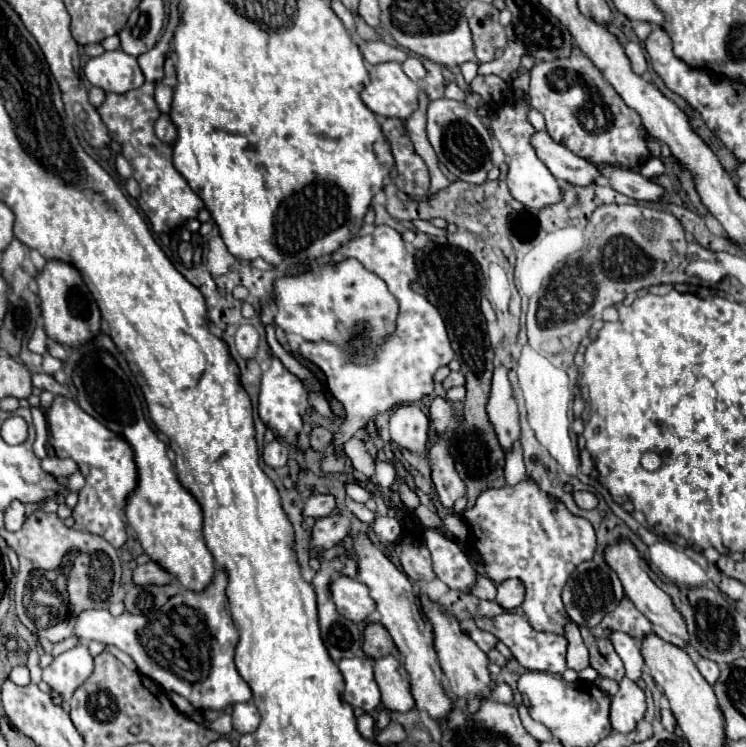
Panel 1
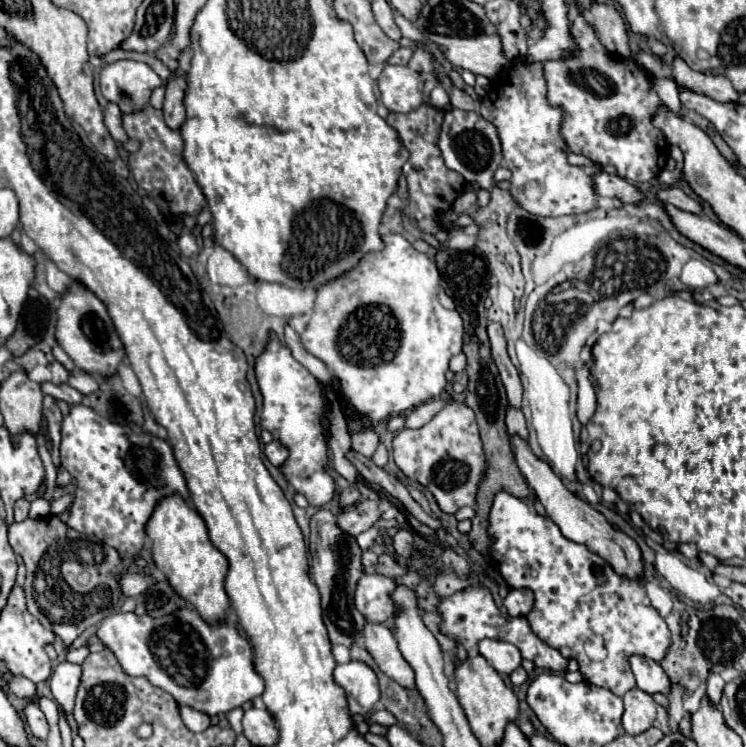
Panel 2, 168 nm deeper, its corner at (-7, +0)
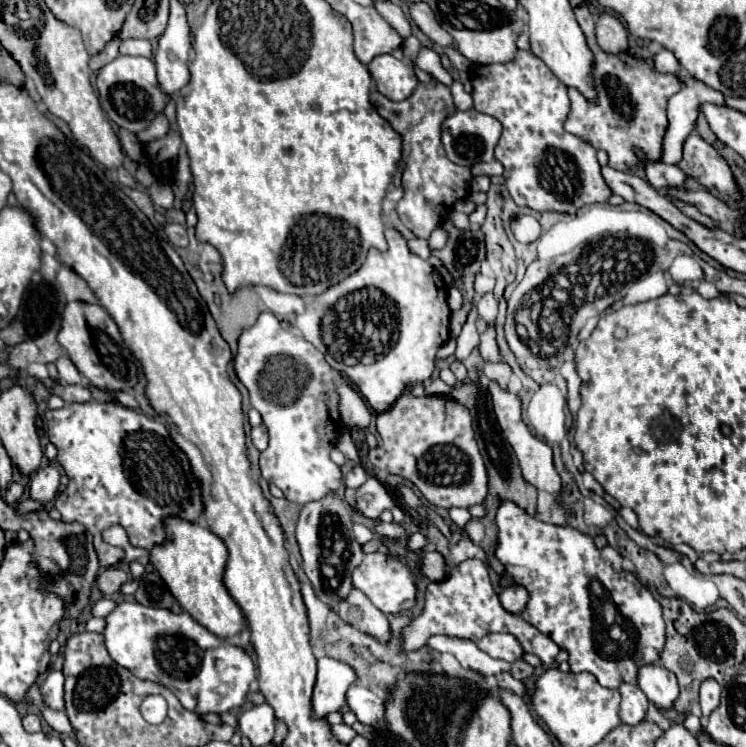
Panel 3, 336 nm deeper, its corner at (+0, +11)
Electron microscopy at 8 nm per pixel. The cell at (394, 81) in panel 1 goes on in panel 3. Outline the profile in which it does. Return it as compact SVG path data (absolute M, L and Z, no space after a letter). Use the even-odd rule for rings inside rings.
M380 54L368 64L370 76L376 82L380 94L390 100L406 100L418 86L418 78L412 66L396 60L392 54Z

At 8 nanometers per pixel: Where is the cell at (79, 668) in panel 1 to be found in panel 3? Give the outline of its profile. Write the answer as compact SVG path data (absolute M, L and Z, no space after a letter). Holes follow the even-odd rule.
M50 672L40 688L42 700L52 710L64 710L64 676L62 672Z

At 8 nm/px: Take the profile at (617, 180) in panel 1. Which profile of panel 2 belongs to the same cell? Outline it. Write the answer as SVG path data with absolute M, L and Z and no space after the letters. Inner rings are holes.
M667 187L667 189L657 191L657 199L663 201L663 203L669 203L669 205L681 209L681 211L701 215L701 205L695 199L691 199L689 195L685 195L679 187Z

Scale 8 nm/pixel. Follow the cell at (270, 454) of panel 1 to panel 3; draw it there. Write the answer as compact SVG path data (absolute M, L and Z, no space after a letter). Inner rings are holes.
M264 424L252 426L250 438L252 438L252 444L262 452L262 450L268 446L268 432L266 432L266 426L264 426Z

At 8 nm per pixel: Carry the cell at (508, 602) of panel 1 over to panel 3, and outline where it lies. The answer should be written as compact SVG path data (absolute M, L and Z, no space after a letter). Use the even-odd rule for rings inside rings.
M510 586L500 594L500 602L508 612L520 614L524 610L524 604L528 602L528 592L524 586Z

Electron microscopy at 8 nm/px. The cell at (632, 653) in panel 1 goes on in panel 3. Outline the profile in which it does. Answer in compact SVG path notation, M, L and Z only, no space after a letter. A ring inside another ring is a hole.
M646 664L638 670L638 686L658 710L670 710L678 698L676 676L658 664Z

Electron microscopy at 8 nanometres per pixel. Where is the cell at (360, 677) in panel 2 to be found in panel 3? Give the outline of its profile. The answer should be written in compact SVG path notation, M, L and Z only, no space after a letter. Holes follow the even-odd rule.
M320 658L316 684L312 690L312 716L324 718L346 704L346 690L356 680L356 672L338 660Z

